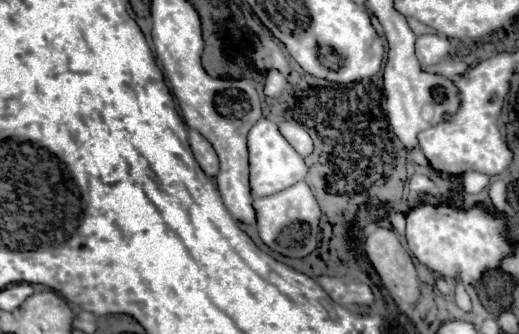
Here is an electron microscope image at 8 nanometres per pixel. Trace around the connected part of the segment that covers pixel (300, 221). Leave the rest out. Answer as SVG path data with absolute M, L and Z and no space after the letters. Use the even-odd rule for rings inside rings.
M298 182L272 196L256 198L254 210L260 238L270 250L288 258L306 258L316 250L320 234L320 204L306 182Z

